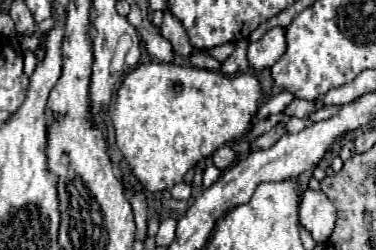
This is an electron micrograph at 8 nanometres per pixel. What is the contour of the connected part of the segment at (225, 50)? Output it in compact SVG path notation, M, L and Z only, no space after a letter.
M222 44L222 46L214 46L210 50L204 50L204 54L216 58L218 62L224 62L232 54L232 50L234 50L234 44Z

